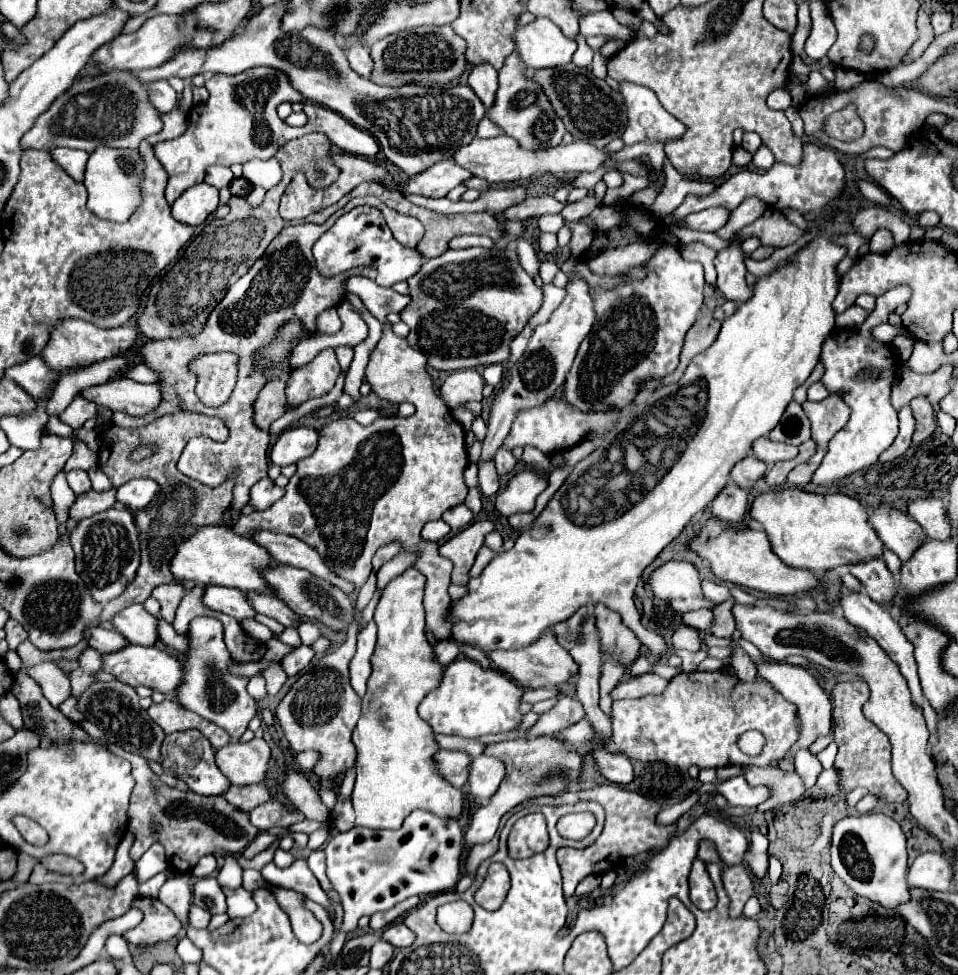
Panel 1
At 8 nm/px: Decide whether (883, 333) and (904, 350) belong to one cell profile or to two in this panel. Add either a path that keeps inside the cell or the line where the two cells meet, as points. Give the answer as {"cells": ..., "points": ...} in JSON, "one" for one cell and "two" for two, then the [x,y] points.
{"cells":"two","points":[[891,344],[897,338],[897,335],[905,335],[906,338],[909,338],[910,340],[912,340],[912,342],[915,343]]}

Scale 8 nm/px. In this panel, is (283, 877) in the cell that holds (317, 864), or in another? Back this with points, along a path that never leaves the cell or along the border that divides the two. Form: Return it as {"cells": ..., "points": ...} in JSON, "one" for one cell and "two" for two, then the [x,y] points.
{"cells":"two","points":[[306,859],[310,870],[312,870],[313,874],[319,881],[320,886],[326,893]]}

